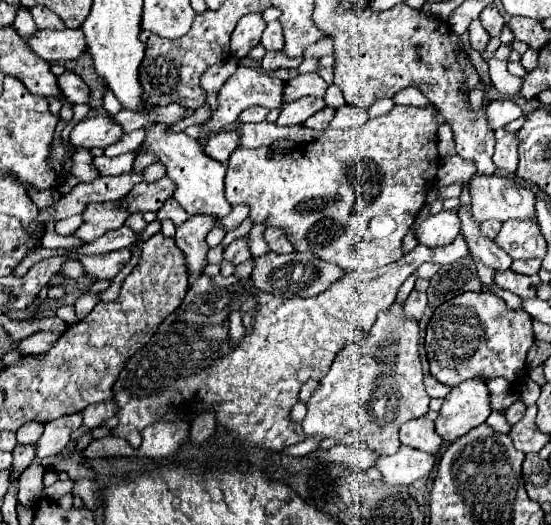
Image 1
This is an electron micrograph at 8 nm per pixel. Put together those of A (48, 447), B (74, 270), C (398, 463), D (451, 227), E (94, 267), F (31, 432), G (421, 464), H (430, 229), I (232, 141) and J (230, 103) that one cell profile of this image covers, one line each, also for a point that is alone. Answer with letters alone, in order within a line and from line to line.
A
B
C G
D H
E
F
I
J

